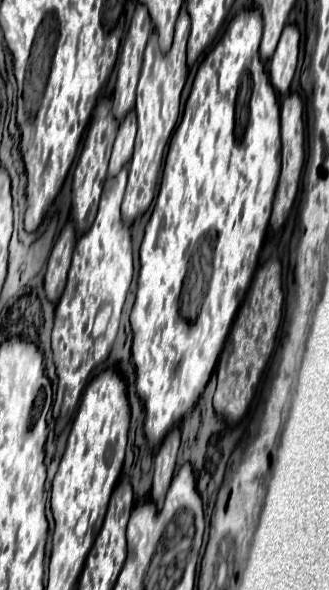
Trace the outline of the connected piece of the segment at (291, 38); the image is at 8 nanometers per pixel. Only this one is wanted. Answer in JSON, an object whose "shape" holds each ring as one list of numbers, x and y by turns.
{"shape":[[287,25,281,33,273,57,269,59,271,85,283,97,289,93,289,85,297,67,297,55,299,55,299,31,295,25]]}

